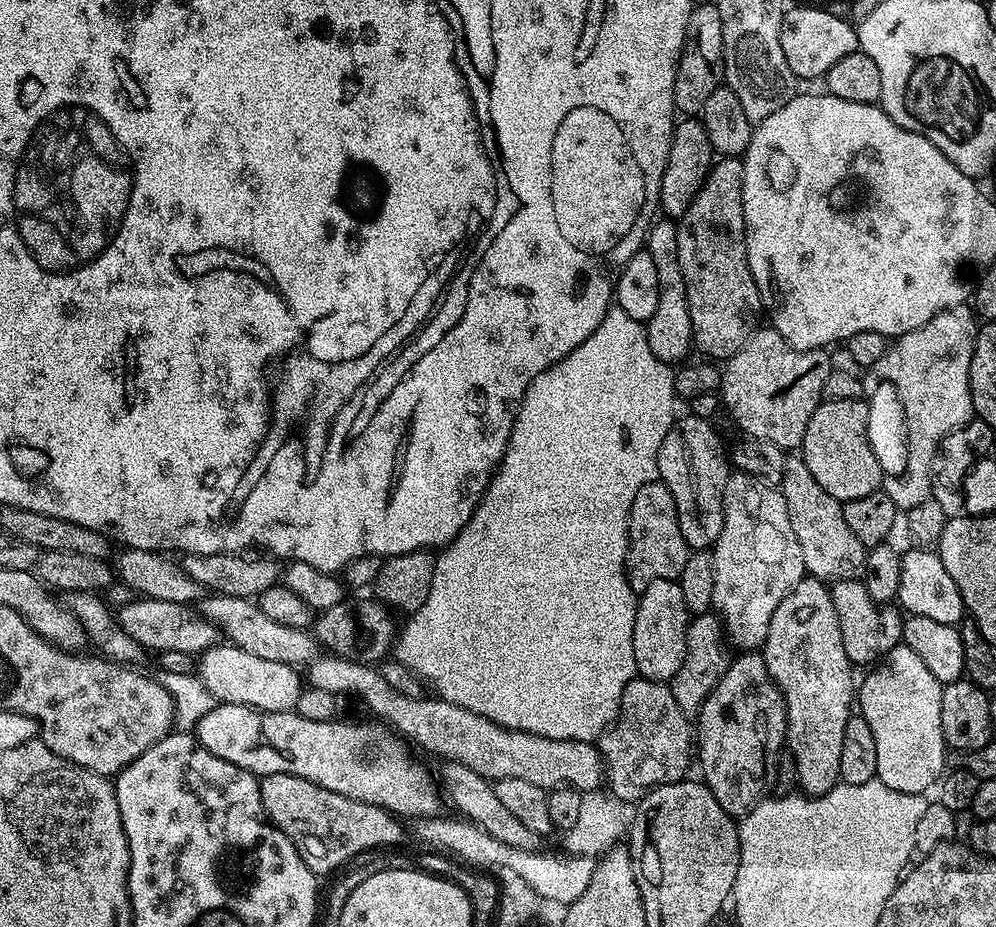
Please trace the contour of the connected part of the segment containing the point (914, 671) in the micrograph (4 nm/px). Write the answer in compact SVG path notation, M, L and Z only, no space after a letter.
M903 642L888 651L869 672L872 673L858 684L858 712L870 722L874 746L878 746L876 775L890 790L927 793L946 771L942 734L944 685Z

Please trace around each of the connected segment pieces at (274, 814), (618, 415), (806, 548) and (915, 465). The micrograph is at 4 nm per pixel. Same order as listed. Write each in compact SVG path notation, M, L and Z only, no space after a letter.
M270 774L259 777L259 781L264 813L278 830L288 835L290 842L294 842L302 862L306 862L311 872L332 872L347 860L355 861L359 852L368 854L383 849L383 844L396 846L394 844L403 838L404 832L406 836L406 828L400 825L403 823L377 804L334 794L334 790L326 790L294 774Z
M615 306L609 308L598 330L594 330L586 342L530 382L526 394L520 399L520 408L500 466L492 473L492 481L488 483L484 497L477 502L470 522L466 522L451 544L436 556L430 594L426 594L426 602L422 602L422 606L411 613L399 629L394 659L412 671L431 691L433 688L439 699L462 706L462 710L478 714L511 732L536 734L551 740L599 741L620 715L622 690L638 676L634 662L634 618L638 593L632 589L624 573L624 559L628 553L628 519L634 494L638 494L642 486L659 481L658 450L677 419L676 404L676 372L673 365L662 362L654 350L650 350L647 327L641 321L630 318L626 310Z
M796 454L788 456L784 477L778 488L790 514L790 530L794 530L794 538L798 538L798 550L802 550L805 573L825 582L855 577L864 567L866 549L864 543L850 530L850 526L846 526L841 501L826 494L826 490L814 482L814 474L810 474L803 459Z
M968 306L942 310L930 318L926 326L895 337L889 343L886 354L882 354L882 358L863 373L865 389L871 390L880 383L892 383L898 390L905 411L909 442L906 468L900 476L885 475L885 489L916 488L917 497L927 497L932 491L932 463L940 451L941 442L946 434L973 419L970 362L976 349L978 323L975 319L973 309Z

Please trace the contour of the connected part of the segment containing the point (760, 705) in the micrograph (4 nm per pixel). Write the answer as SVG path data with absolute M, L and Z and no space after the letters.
M744 650L737 656L740 657L729 663L728 669L700 708L694 724L694 744L698 749L698 764L700 760L700 768L704 771L703 783L708 785L714 798L718 798L718 806L722 806L722 810L734 818L742 818L759 800L765 799L767 792L764 791L773 783L776 760L786 744L788 719L784 695L770 678L763 655L756 650Z

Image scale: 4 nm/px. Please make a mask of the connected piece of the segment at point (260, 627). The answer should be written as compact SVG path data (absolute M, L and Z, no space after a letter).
M205 595L199 601L198 611L211 624L219 628L223 639L237 648L255 654L258 658L266 658L266 662L282 662L293 666L306 666L318 656L316 637L311 631L303 628L291 628L274 622L257 607L247 596Z

